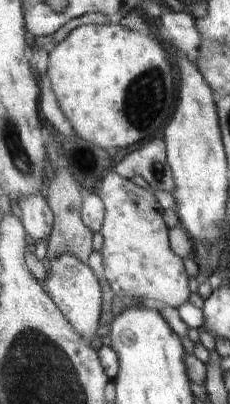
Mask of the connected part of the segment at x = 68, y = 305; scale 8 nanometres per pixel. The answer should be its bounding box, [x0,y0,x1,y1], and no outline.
[44,254,101,342]

